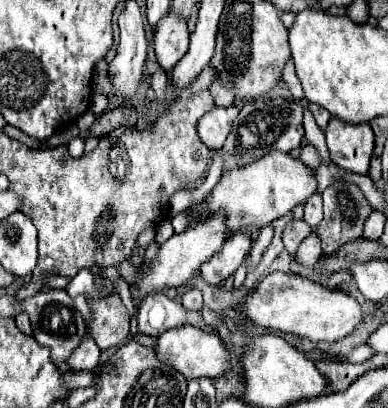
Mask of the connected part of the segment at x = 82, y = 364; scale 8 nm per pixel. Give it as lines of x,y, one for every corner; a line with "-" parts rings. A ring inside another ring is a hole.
91,338
81,340
81,344
73,350
71,358
67,360
67,366
75,372
83,372
83,370
95,370
99,366
99,356
101,350
97,348
97,344

